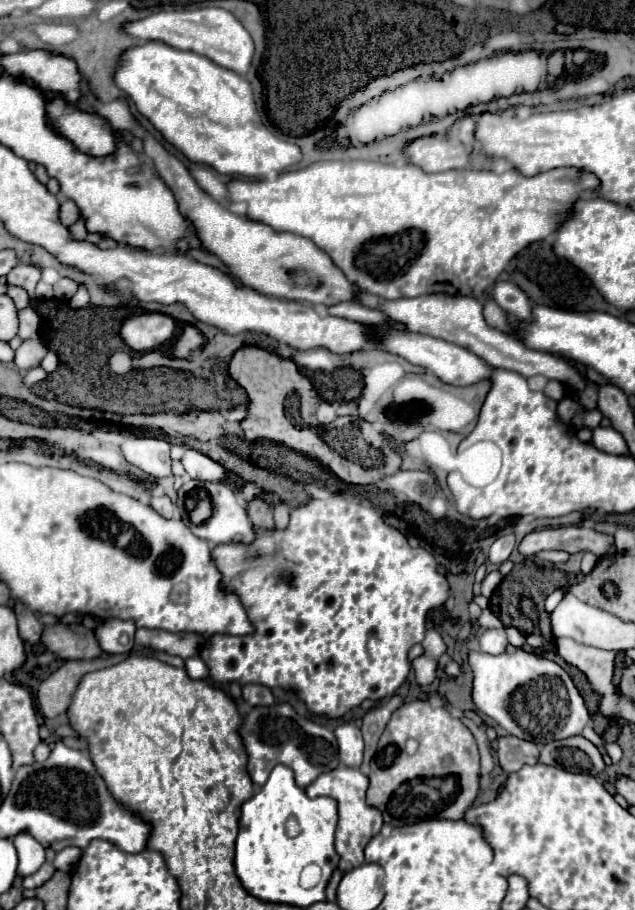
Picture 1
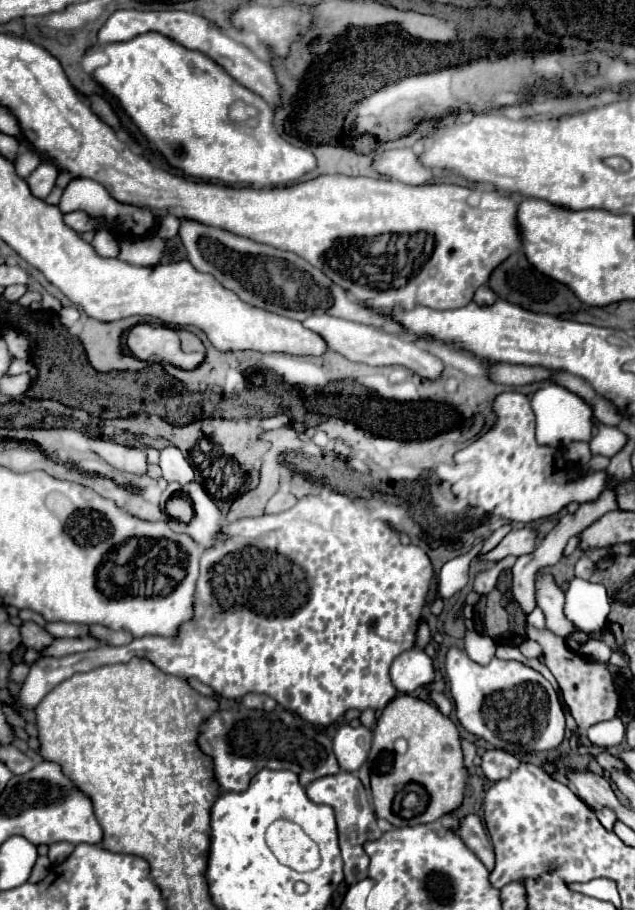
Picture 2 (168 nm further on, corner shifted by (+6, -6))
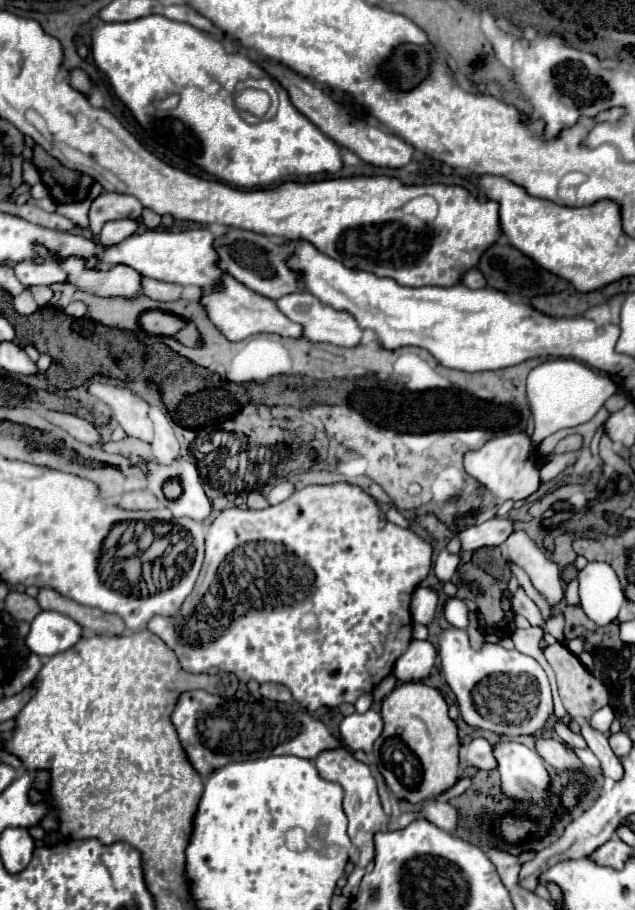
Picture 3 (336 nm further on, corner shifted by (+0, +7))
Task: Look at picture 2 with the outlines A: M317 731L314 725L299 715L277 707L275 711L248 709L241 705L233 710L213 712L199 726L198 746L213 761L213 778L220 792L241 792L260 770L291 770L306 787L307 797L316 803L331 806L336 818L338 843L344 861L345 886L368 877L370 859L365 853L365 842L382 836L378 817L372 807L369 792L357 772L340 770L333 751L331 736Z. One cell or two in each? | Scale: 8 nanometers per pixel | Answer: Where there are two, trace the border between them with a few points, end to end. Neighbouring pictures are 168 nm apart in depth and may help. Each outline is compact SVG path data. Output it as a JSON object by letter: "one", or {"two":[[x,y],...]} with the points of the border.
{"A":{"two":[[340,771],[317,777],[305,786]]}}

